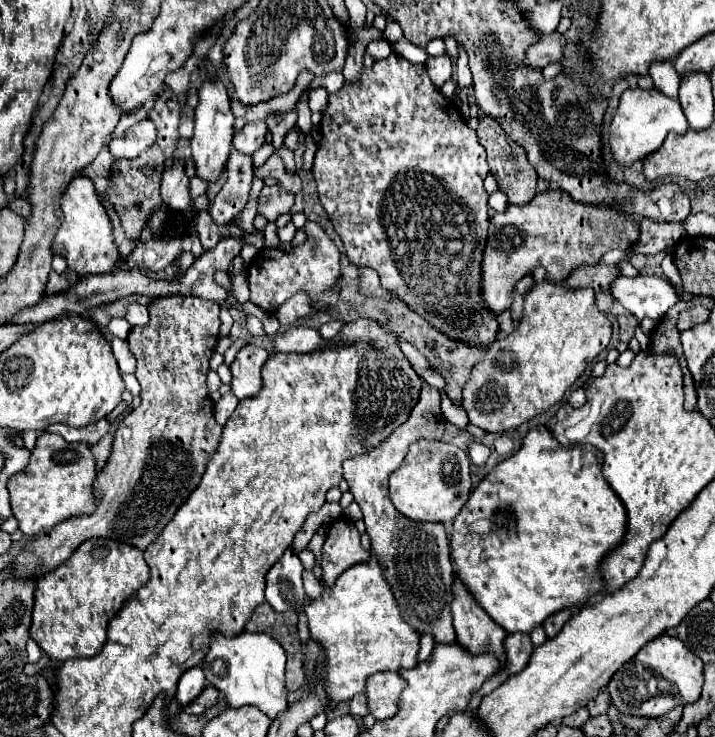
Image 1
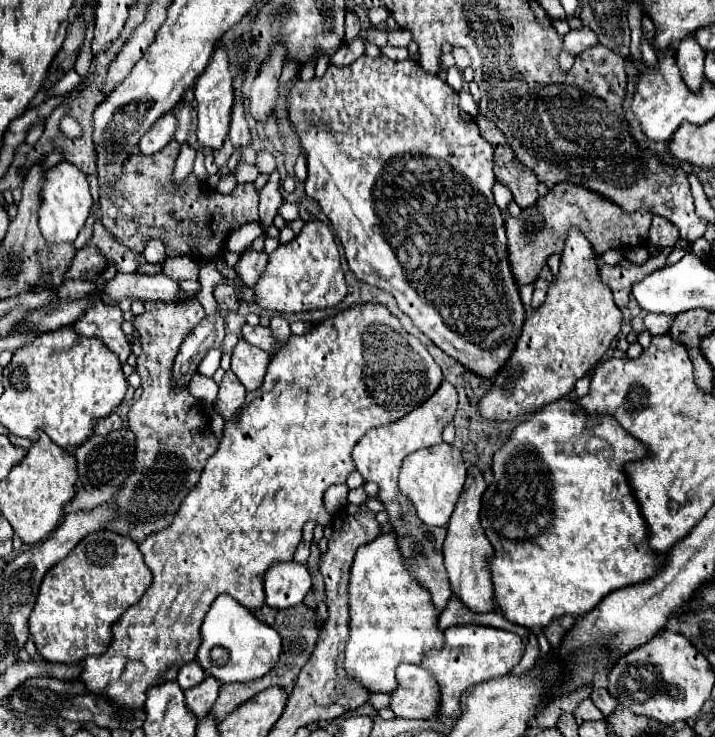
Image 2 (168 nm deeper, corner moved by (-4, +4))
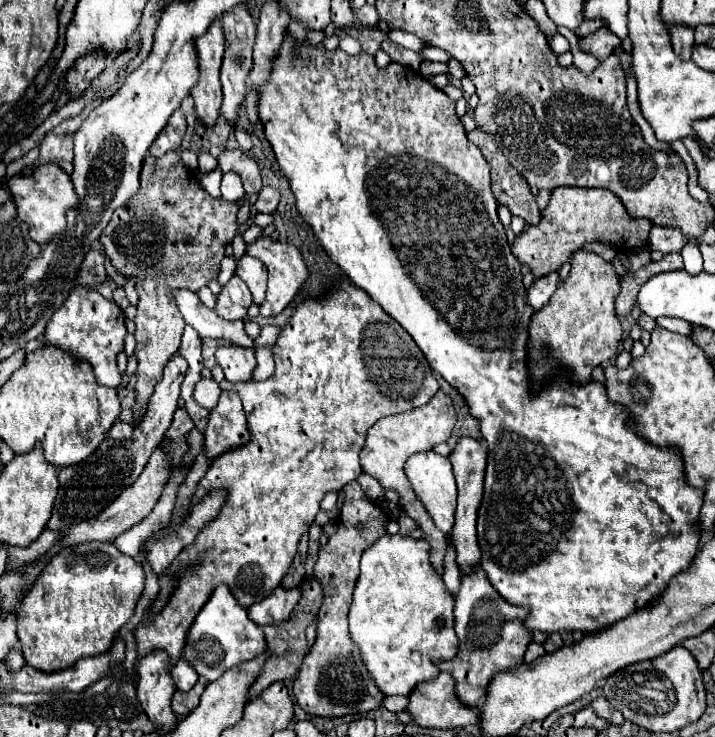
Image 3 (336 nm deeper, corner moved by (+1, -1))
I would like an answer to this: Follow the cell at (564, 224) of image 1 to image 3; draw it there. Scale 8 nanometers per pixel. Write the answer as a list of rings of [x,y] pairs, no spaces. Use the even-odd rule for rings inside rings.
[[[560,186],[552,190],[540,224],[528,226],[512,242],[512,252],[522,264],[526,264],[534,272],[536,278],[540,278],[548,272],[556,272],[586,242],[606,242],[618,250],[636,250],[640,246],[648,246],[648,234],[652,226],[654,224],[646,218],[632,218],[626,212],[624,204],[618,200],[618,196],[610,190]]]

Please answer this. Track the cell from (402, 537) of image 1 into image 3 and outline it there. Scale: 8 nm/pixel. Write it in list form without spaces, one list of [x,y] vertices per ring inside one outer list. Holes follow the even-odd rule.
[[[438,390],[434,394],[434,398],[426,404],[426,406],[420,406],[416,410],[408,410],[404,414],[392,414],[392,416],[384,416],[380,418],[368,432],[368,438],[366,438],[366,444],[360,452],[360,462],[362,462],[362,468],[366,474],[374,476],[380,480],[380,484],[388,490],[396,490],[400,494],[400,504],[402,508],[406,508],[406,512],[420,524],[420,528],[424,530],[424,538],[430,542],[432,550],[430,550],[430,556],[432,556],[432,566],[442,574],[442,560],[444,560],[444,554],[446,554],[446,536],[434,526],[428,510],[424,508],[424,504],[414,496],[414,490],[408,482],[408,476],[404,472],[404,464],[406,460],[420,452],[420,450],[432,450],[438,442],[446,442],[452,434],[452,428],[456,424],[456,412],[454,412],[454,406],[452,406],[452,400],[442,392]]]

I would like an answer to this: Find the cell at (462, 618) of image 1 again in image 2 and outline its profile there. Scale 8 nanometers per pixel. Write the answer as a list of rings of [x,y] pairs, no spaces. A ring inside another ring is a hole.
[[[471,469],[463,487],[463,493],[457,501],[457,507],[451,515],[449,527],[447,527],[447,539],[445,539],[445,547],[443,547],[443,555],[445,555],[445,567],[449,573],[449,581],[451,581],[451,589],[457,595],[457,599],[475,613],[489,613],[495,611],[495,601],[493,601],[493,585],[491,585],[491,577],[489,577],[489,569],[485,565],[485,561],[493,555],[493,547],[481,527],[479,521],[479,509],[481,509],[481,495],[485,491],[485,481],[483,475],[477,469]]]

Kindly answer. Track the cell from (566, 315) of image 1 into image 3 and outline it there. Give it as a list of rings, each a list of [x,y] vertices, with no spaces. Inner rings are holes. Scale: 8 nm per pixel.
[[[586,250],[574,252],[570,264],[572,264],[572,272],[570,272],[568,280],[562,280],[558,284],[552,300],[542,310],[538,310],[534,314],[532,324],[530,324],[530,350],[528,350],[530,354],[528,354],[528,358],[530,358],[530,372],[532,372],[534,388],[540,388],[560,368],[570,370],[572,382],[576,382],[576,384],[588,382],[592,376],[592,370],[596,366],[616,358],[616,354],[618,354],[622,326],[614,312],[614,300],[620,294],[620,276],[616,274],[612,262],[606,262],[598,254],[586,252]]]

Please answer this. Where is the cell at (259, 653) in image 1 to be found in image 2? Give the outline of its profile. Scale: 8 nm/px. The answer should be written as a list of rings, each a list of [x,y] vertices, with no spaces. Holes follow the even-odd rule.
[[[219,595],[213,601],[211,609],[205,615],[201,635],[203,645],[197,653],[197,661],[201,663],[205,673],[215,677],[219,683],[247,683],[253,679],[261,679],[275,667],[283,649],[279,633],[255,619],[249,609],[241,607],[229,595]]]

